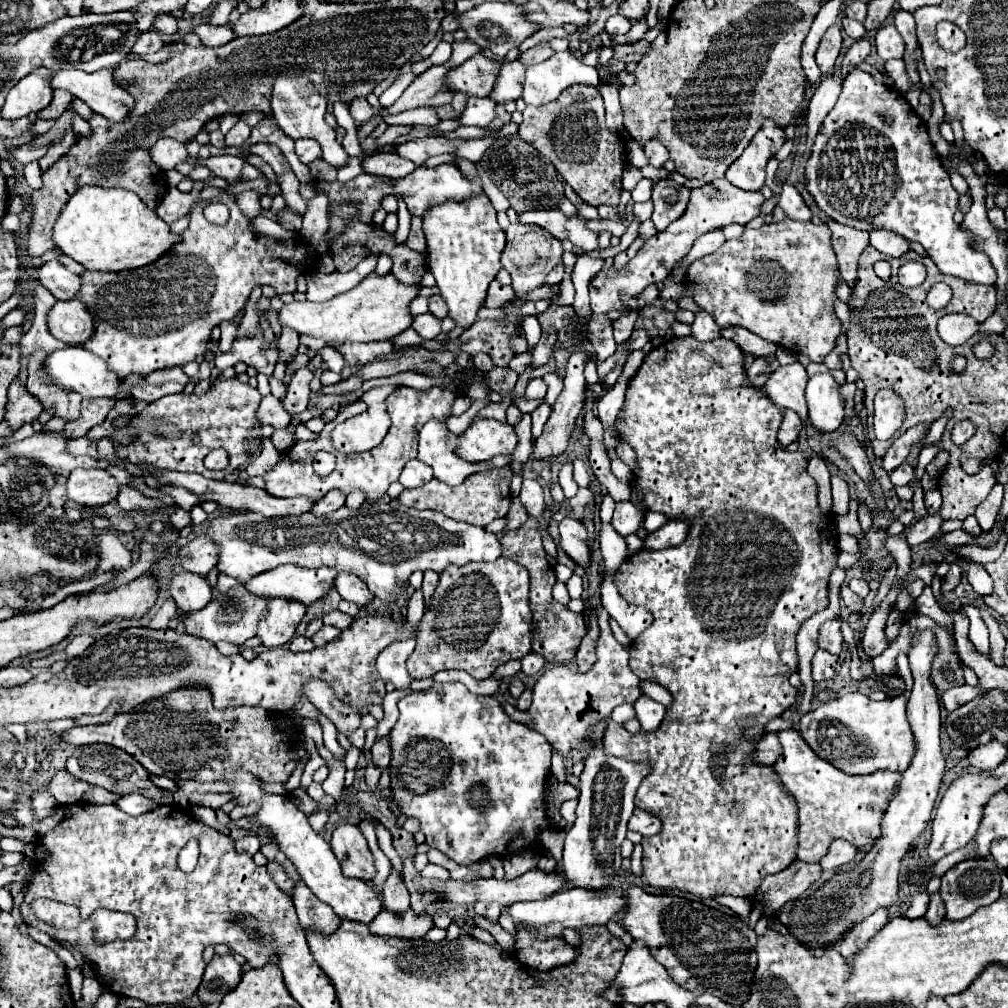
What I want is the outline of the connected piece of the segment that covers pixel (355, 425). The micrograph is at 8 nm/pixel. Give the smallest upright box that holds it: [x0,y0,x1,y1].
[332,386,398,454]

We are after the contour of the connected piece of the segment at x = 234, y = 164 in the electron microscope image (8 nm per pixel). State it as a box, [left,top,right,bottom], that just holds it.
[188,154,244,184]

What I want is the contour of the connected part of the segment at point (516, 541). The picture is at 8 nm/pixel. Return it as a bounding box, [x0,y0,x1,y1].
[502,516,586,662]

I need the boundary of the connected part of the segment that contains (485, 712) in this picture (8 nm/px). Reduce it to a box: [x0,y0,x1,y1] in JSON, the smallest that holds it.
[390,682,556,866]

